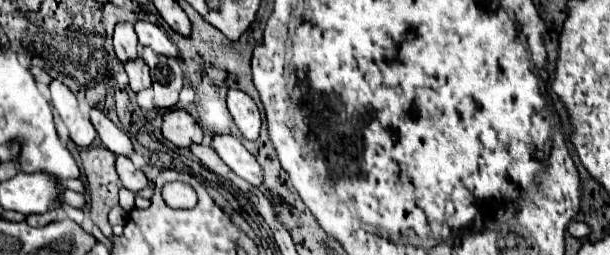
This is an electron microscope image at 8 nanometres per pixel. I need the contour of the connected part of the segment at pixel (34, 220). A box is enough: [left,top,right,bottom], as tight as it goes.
[26,212,56,226]

